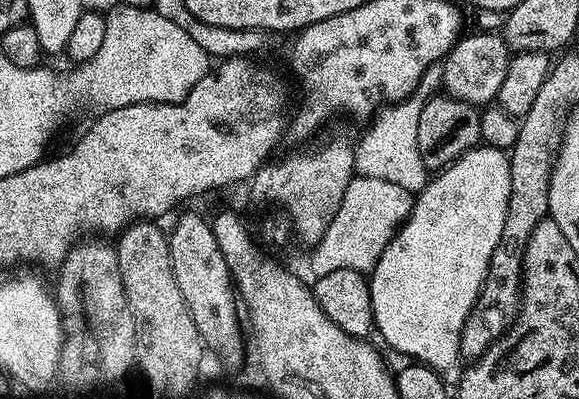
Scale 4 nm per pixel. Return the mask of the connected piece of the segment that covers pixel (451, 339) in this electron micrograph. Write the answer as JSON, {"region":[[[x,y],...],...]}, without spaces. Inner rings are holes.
{"region":[[[473,150],[464,153],[460,159],[448,165],[447,168],[437,171],[435,175],[427,181],[427,184],[415,197],[412,212],[408,219],[397,230],[396,236],[382,251],[377,260],[377,264],[372,268],[368,289],[370,290],[370,302],[372,303],[372,322],[375,331],[380,332],[380,336],[393,348],[392,352],[401,356],[411,358],[413,361],[435,368],[445,381],[452,382],[461,375],[462,357],[460,354],[460,332],[464,329],[464,324],[468,321],[468,316],[472,313],[472,307],[476,304],[476,299],[480,296],[480,291],[484,285],[484,279],[488,273],[490,260],[494,254],[494,248],[498,246],[498,238],[502,238],[502,226],[506,222],[506,206],[504,201],[504,158],[496,150]]]}

